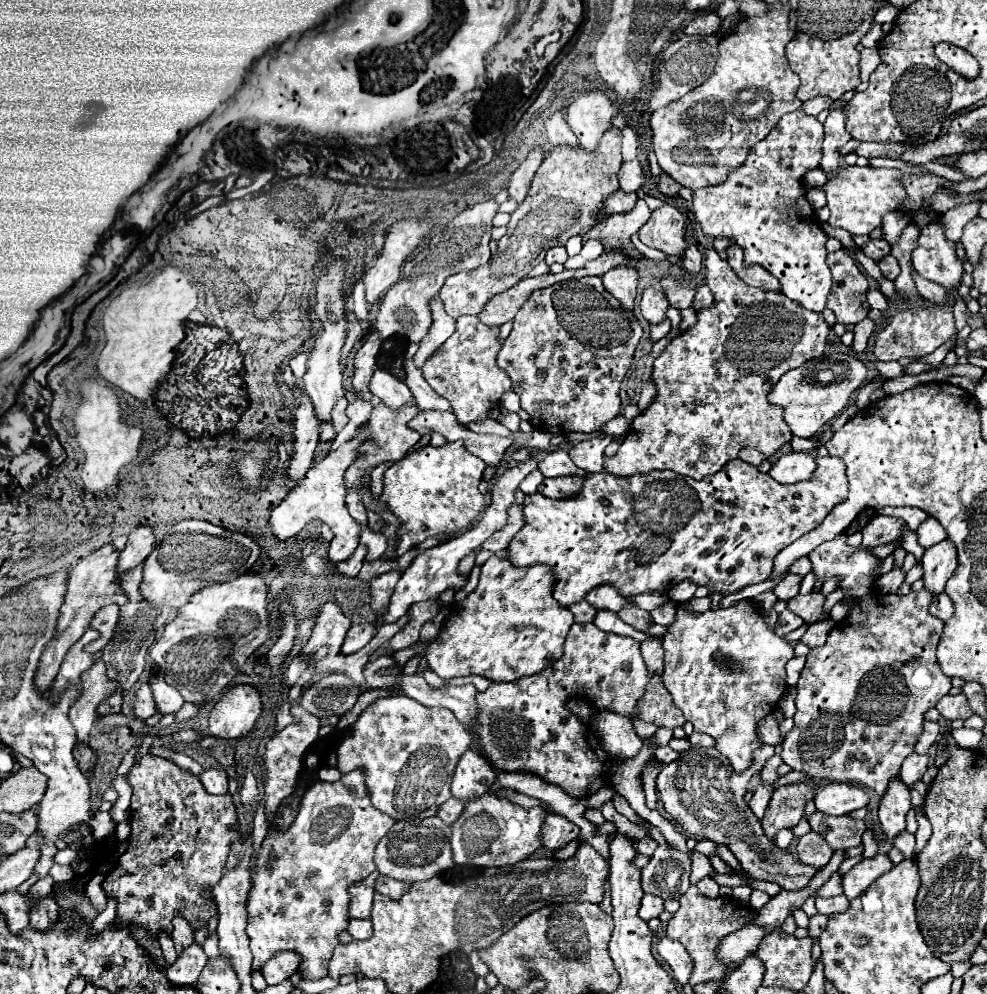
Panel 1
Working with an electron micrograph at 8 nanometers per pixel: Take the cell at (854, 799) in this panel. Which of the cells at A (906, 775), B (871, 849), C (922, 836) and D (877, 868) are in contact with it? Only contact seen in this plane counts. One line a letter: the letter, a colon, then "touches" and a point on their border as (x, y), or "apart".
A: apart
B: apart
C: apart
D: apart

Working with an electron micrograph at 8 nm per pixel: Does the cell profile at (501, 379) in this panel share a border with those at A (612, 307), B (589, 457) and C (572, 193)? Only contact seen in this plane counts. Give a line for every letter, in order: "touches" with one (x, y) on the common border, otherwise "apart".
A: touches (503, 369)
B: apart
C: touches (466, 314)

